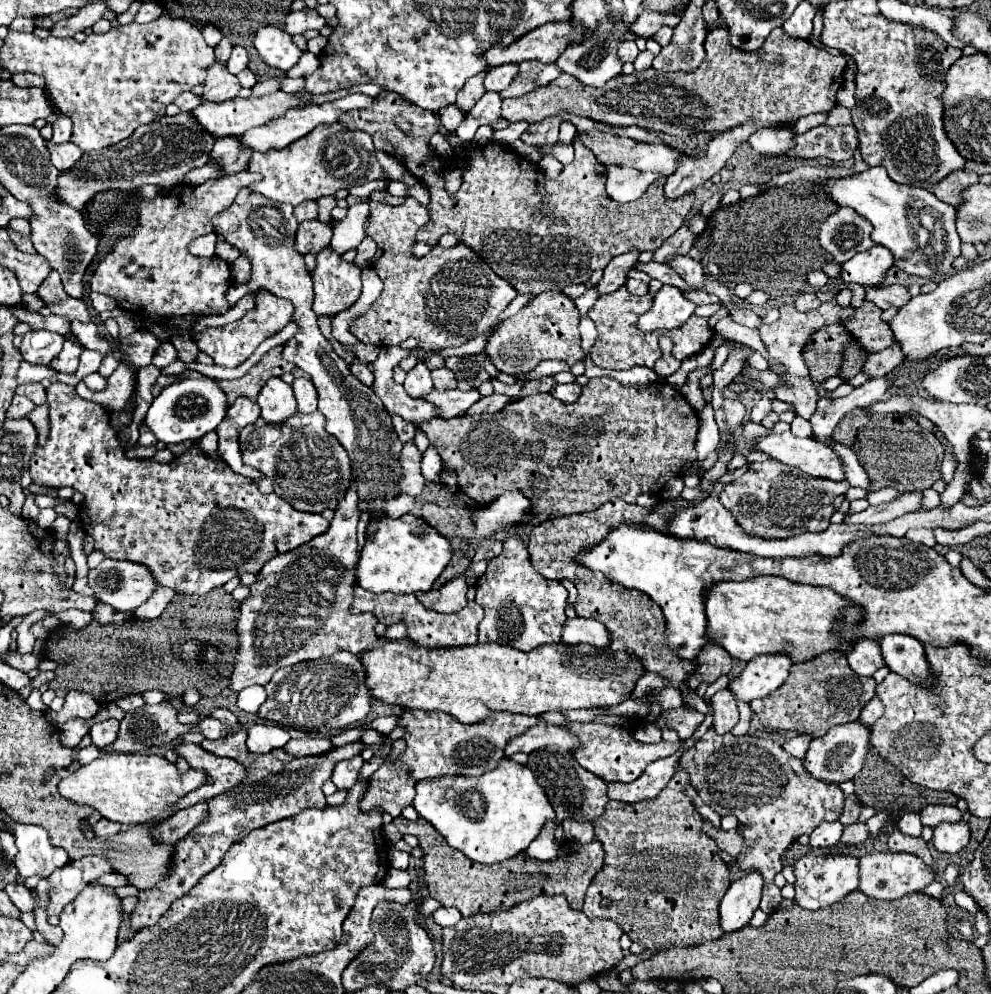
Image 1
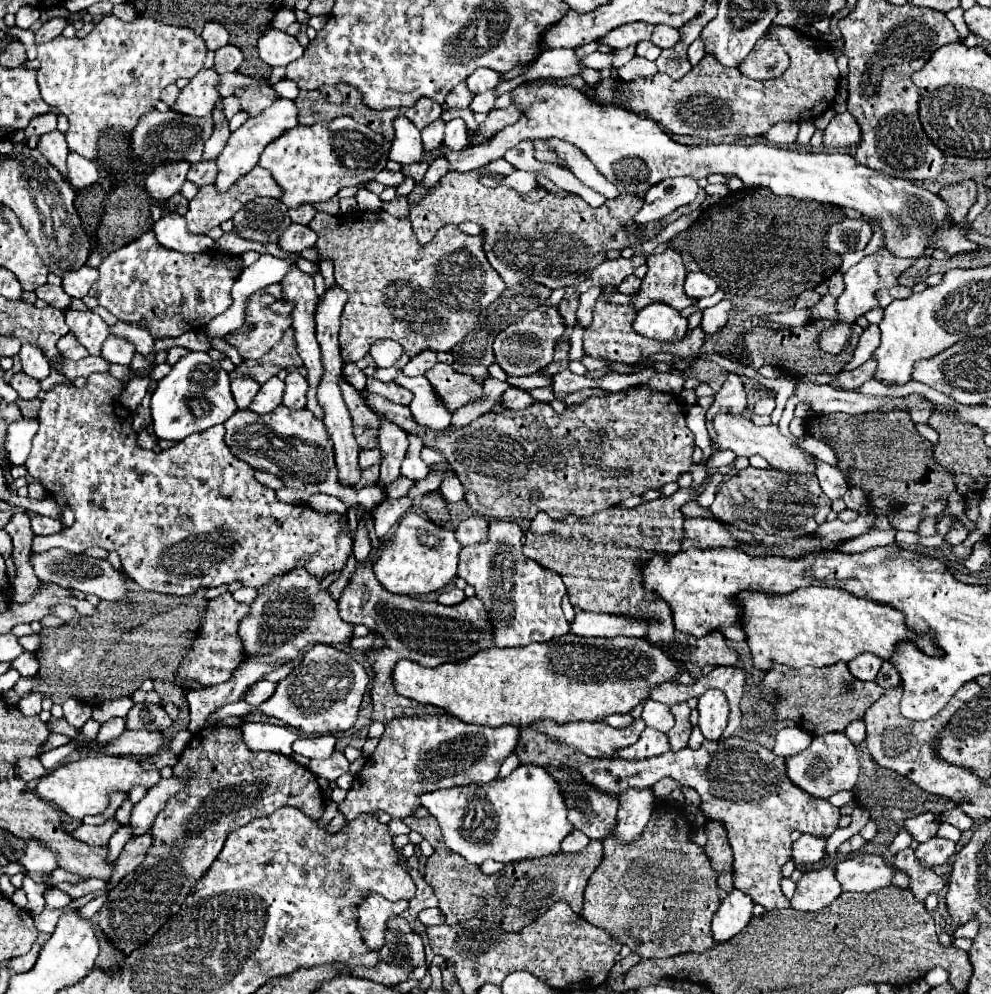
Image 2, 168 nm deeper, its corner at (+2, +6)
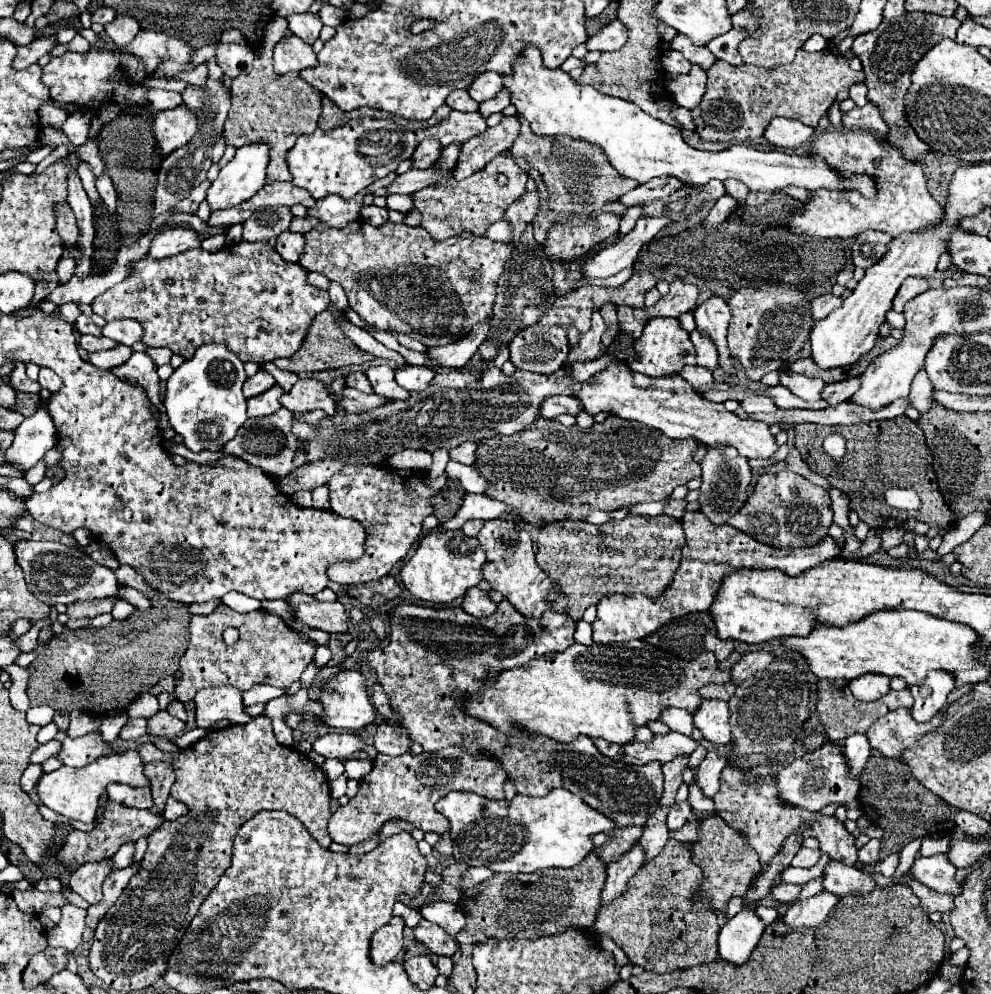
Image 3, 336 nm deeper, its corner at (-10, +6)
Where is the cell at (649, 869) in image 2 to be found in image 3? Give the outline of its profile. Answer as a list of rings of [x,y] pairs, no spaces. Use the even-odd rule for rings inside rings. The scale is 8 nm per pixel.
[[[668,840],[660,856],[650,860],[644,868],[640,868],[634,876],[634,880],[628,882],[628,890],[624,896],[614,900],[608,906],[602,906],[598,916],[596,916],[596,930],[600,934],[610,936],[628,956],[628,960],[634,966],[640,966],[644,970],[656,972],[656,974],[666,974],[674,970],[686,970],[698,964],[710,964],[718,960],[718,914],[708,912],[702,904],[696,902],[692,892],[696,892],[702,884],[702,872],[700,868],[692,862],[690,850],[684,842],[678,840]]]

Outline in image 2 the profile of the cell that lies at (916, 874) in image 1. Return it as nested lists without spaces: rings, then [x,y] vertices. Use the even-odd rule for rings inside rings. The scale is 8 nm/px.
[[[856,854],[836,866],[836,878],[848,892],[876,892],[892,884],[898,868],[876,854]]]

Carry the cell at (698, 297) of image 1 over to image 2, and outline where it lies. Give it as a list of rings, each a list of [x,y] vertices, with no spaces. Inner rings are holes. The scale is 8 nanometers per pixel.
[[[668,246],[663,253],[650,254],[648,274],[642,280],[634,308],[642,310],[650,302],[666,302],[678,310],[696,306],[696,300],[690,300],[684,294],[685,275],[682,255],[676,248]]]

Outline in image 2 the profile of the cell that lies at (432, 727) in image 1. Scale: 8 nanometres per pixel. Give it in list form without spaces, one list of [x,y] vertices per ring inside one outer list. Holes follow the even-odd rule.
[[[452,714],[442,716],[404,716],[386,724],[376,752],[368,758],[364,770],[354,778],[352,788],[338,810],[346,820],[362,812],[384,810],[392,818],[406,818],[418,808],[418,796],[440,788],[462,784],[484,784],[498,776],[504,758],[516,748],[520,728],[486,728],[456,720]]]

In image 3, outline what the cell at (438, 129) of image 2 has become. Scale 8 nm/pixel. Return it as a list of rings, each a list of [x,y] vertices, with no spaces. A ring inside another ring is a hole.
[[[424,138],[424,140],[418,144],[418,148],[414,150],[414,154],[412,154],[414,168],[418,168],[418,170],[430,168],[430,166],[438,160],[440,152],[442,152],[442,148],[440,148],[440,144],[438,144],[436,140]]]

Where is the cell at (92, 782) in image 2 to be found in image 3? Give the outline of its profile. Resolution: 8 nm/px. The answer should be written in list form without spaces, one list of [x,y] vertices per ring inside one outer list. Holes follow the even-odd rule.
[[[124,750],[118,754],[102,756],[82,768],[62,766],[50,774],[42,774],[36,784],[36,790],[38,790],[40,802],[44,806],[48,806],[50,810],[54,810],[70,820],[94,822],[98,818],[98,810],[100,810],[100,798],[104,796],[106,786],[110,782],[122,782],[122,784],[130,784],[130,786],[150,786],[150,780],[144,776],[144,766],[142,766],[136,750]]]

